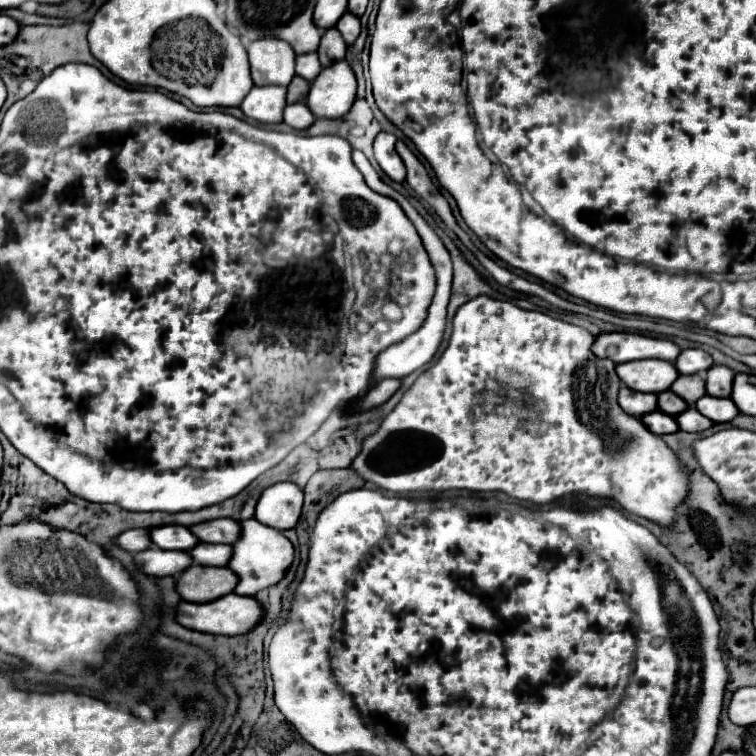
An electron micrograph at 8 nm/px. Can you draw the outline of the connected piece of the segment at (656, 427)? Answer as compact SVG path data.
M655 410L655 412L651 412L651 414L645 414L645 416L641 418L641 422L643 422L653 434L659 434L659 436L663 436L663 434L673 434L673 432L679 430L675 418L669 416L669 414L661 414L661 410Z

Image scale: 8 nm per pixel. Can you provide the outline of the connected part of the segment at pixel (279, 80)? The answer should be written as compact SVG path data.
M277 38L255 40L247 48L251 62L251 76L255 86L289 86L295 74L295 52L287 42Z

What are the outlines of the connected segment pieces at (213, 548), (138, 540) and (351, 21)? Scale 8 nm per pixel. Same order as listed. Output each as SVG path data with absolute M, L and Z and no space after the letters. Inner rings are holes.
M199 542L191 552L193 562L201 564L201 566L225 566L225 564L203 564L203 560L229 560L231 554L231 546L227 544L203 544Z
M127 530L117 538L117 544L129 552L141 552L153 546L151 538L149 538L149 530Z
M349 12L339 18L339 22L337 22L335 28L341 32L343 40L345 40L349 46L351 46L351 44L357 40L357 36L361 34L361 22L359 22L359 18L357 18L355 14L349 14Z

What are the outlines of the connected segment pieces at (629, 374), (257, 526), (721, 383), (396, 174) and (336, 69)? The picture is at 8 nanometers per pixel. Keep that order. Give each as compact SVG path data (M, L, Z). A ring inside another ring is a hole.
M633 360L617 366L617 374L621 382L637 392L653 392L661 394L669 390L669 386L677 380L675 364L667 360Z
M255 518L241 522L241 538L233 544L233 558L227 564L239 576L235 594L255 596L257 592L275 586L277 582L283 580L287 568L293 564L293 558L295 558L293 544L281 532L257 522Z
M711 366L705 376L707 394L729 398L731 390L733 390L733 376L735 376L733 370L727 366Z
M379 132L373 144L375 160L381 166L381 170L395 182L405 182L405 164L401 162L399 154L395 152L397 138L389 132Z
M341 60L321 70L321 74L311 84L305 104L317 118L341 118L351 110L355 92L355 74L351 66Z

